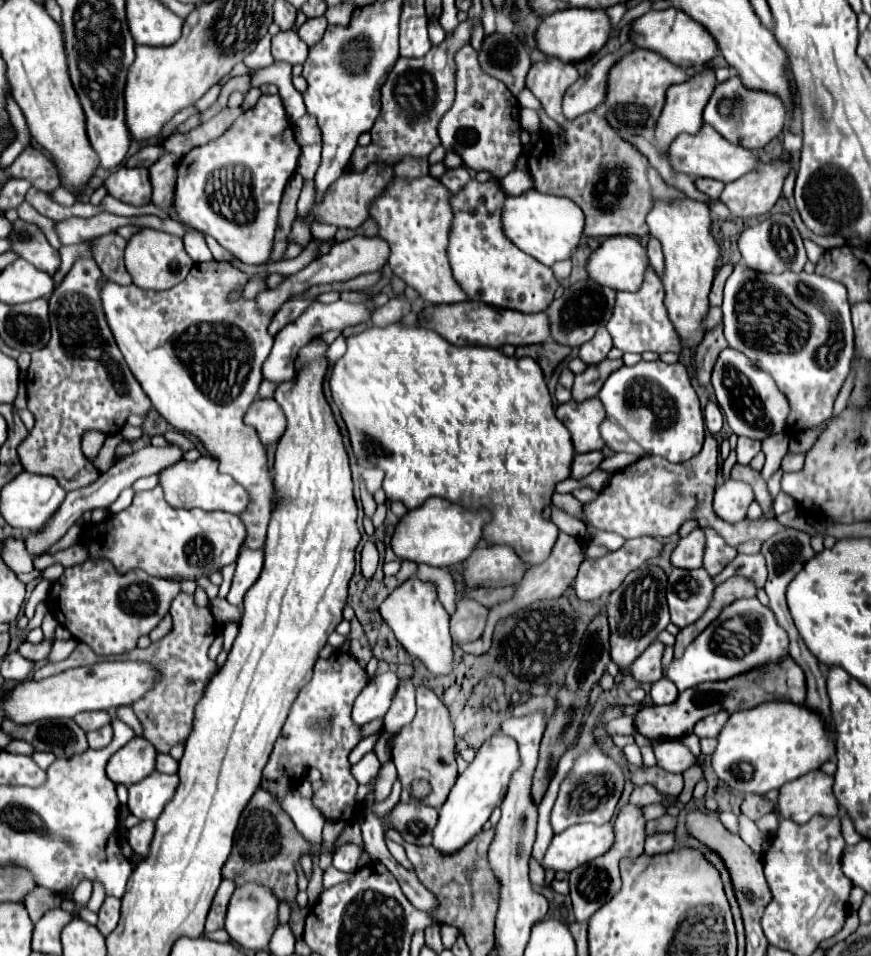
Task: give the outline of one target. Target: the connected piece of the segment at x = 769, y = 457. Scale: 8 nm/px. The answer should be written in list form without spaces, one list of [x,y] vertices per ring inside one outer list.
[[[786,432],[770,436],[768,440],[762,440],[762,452],[766,454],[766,464],[762,468],[764,480],[768,480],[780,468],[780,460],[788,452],[788,440],[790,436]]]

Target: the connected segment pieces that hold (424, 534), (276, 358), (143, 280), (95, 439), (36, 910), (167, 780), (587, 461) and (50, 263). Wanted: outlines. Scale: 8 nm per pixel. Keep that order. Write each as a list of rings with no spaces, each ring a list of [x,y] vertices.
[[[428,498],[422,508],[408,510],[400,522],[396,524],[396,530],[392,534],[390,546],[394,554],[402,560],[412,560],[416,564],[428,564],[428,566],[438,566],[438,568],[448,568],[452,564],[464,562],[474,546],[480,542],[482,526],[490,520],[488,510],[466,510],[458,504],[452,504],[444,498]]]
[[[338,300],[334,304],[318,304],[318,302],[312,302],[304,312],[302,316],[298,316],[292,324],[284,326],[276,336],[274,336],[274,348],[270,352],[270,356],[266,358],[264,362],[264,378],[280,384],[280,382],[286,382],[286,380],[292,380],[294,376],[294,360],[298,356],[298,350],[308,344],[312,338],[328,332],[328,330],[344,330],[348,326],[356,326],[360,322],[368,322],[372,316],[372,312],[366,308],[366,304],[348,304],[344,300]]]
[[[140,228],[128,240],[124,260],[126,260],[126,270],[132,276],[132,282],[144,290],[168,290],[178,282],[182,282],[190,272],[190,268],[194,266],[192,258],[184,250],[182,238],[152,228]]]
[[[86,432],[82,436],[82,452],[86,454],[86,458],[96,456],[96,452],[100,450],[100,446],[104,444],[104,434],[102,432]]]
[[[34,888],[32,892],[28,892],[28,900],[24,900],[24,906],[30,914],[32,922],[38,922],[48,910],[60,908],[62,904],[62,896],[56,892],[48,892],[46,888]]]
[[[154,770],[148,778],[128,786],[130,812],[142,820],[156,820],[168,800],[172,800],[178,782],[176,774],[160,774]]]
[[[594,450],[588,454],[576,454],[574,462],[572,462],[572,478],[580,480],[580,478],[588,476],[592,470],[596,470],[600,466],[602,460],[604,460],[604,454],[600,450]]]
[[[24,220],[14,222],[14,230],[10,234],[12,250],[32,262],[36,268],[54,276],[60,268],[60,254],[54,250],[42,230],[36,224],[28,224]]]

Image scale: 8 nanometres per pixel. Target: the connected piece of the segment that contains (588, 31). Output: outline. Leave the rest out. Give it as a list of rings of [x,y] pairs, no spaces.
[[[568,8],[542,18],[540,26],[534,32],[534,40],[538,50],[550,58],[560,58],[564,62],[580,62],[586,56],[596,54],[606,44],[608,34],[610,34],[610,22],[604,10]]]

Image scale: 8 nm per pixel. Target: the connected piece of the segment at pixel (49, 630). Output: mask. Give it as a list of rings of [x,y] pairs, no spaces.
[[[47,613],[41,625],[44,638],[53,640],[55,638],[55,629],[57,626],[58,622],[56,622],[56,619],[52,616],[52,614]]]

